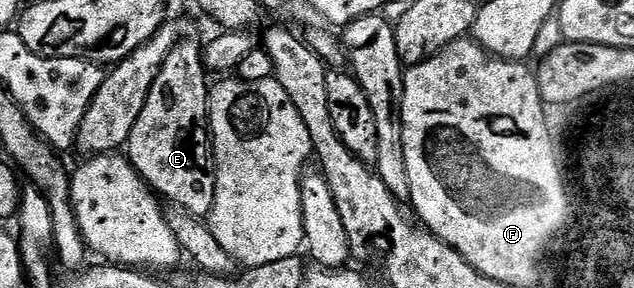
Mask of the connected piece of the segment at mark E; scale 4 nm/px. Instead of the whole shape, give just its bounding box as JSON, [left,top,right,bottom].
[125,38,215,217]

